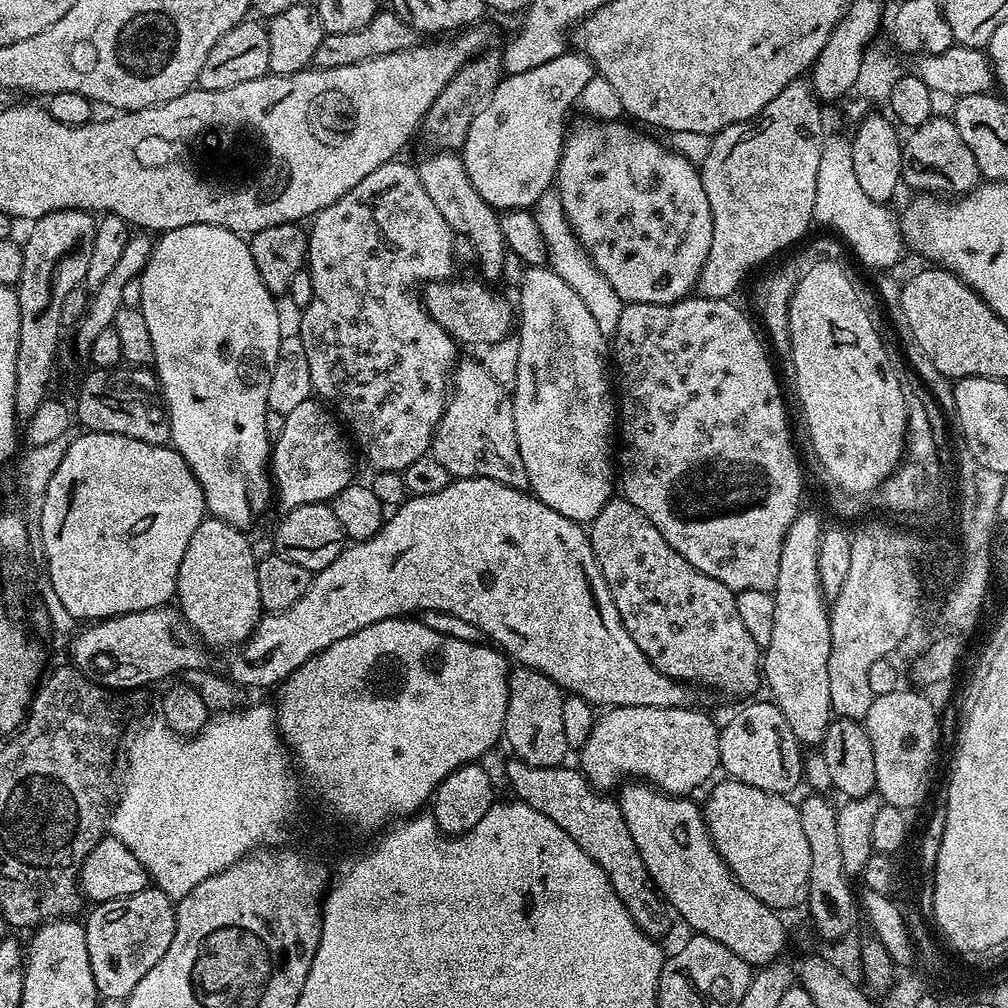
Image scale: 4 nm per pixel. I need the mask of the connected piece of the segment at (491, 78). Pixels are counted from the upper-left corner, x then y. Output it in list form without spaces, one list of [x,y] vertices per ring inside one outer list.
[[[485,50],[469,64],[464,64],[462,70],[458,70],[458,74],[454,74],[454,78],[450,78],[446,90],[442,90],[442,94],[438,94],[438,98],[434,98],[434,106],[430,106],[430,110],[426,110],[422,136],[424,132],[425,138],[428,139],[429,149],[460,150],[463,147],[470,124],[486,106],[492,92],[502,79],[501,53],[492,51]]]

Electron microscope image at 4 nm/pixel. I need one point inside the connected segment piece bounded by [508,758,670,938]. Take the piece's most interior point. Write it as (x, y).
(595, 821)

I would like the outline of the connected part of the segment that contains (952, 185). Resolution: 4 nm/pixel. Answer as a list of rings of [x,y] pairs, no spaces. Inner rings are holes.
[[[934,114],[926,122],[922,122],[922,126],[909,131],[900,153],[902,154],[900,174],[902,176],[908,172],[904,184],[912,180],[908,185],[909,189],[913,189],[916,184],[924,184],[920,191],[924,194],[963,194],[971,192],[981,183],[982,177],[978,163],[974,160],[974,154],[966,143],[962,142],[958,127],[947,115],[944,117]]]

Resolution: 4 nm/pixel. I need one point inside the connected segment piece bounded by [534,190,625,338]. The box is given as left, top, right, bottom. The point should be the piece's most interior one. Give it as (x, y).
(566, 257)

